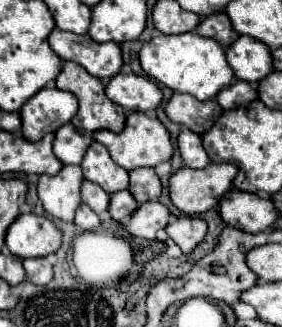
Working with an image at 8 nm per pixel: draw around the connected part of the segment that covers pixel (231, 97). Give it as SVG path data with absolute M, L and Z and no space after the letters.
M234 81L232 85L228 85L226 89L222 89L216 97L216 101L220 103L222 109L234 109L234 107L242 107L242 105L248 105L252 101L256 101L258 95L256 95L256 87L250 85L250 83L240 83L240 81Z

